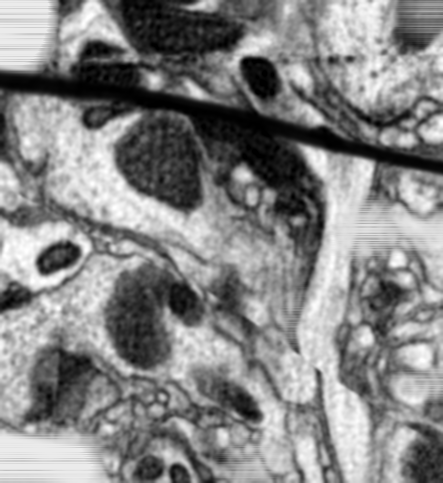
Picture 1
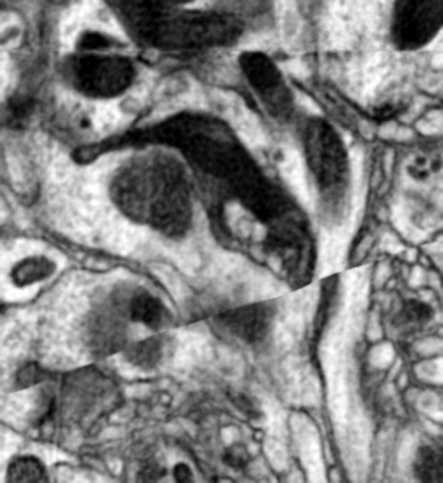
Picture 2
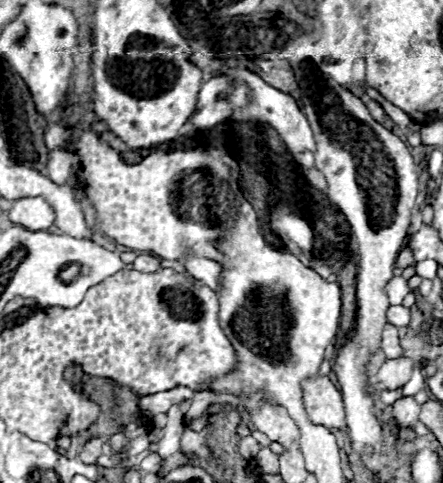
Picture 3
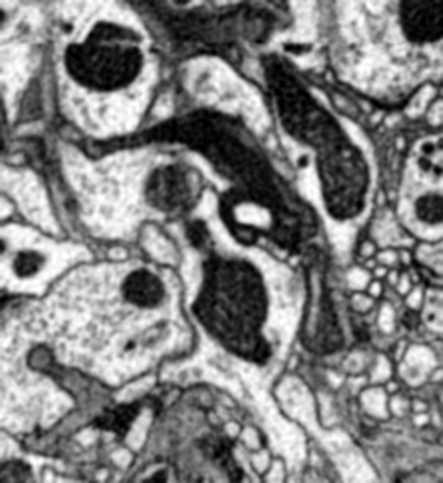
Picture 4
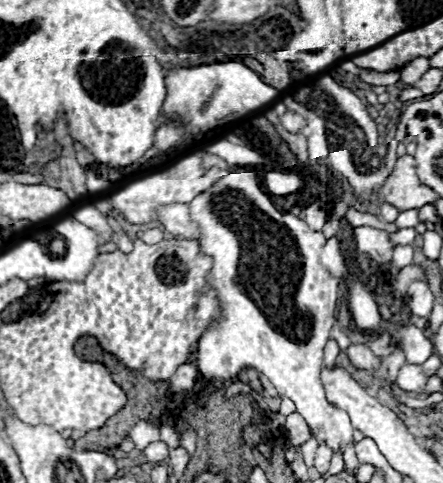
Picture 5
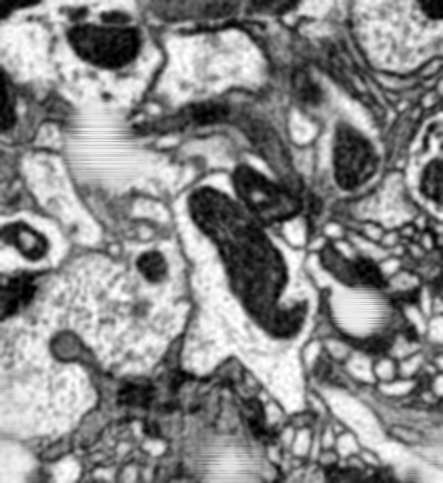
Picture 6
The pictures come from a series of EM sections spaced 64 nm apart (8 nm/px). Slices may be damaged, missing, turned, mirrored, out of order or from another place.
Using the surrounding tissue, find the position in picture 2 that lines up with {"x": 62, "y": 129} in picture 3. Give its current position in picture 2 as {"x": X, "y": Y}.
{"x": 13, "y": 129}

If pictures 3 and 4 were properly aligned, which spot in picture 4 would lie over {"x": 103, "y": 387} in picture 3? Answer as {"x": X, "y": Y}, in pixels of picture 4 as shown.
{"x": 71, "y": 378}

